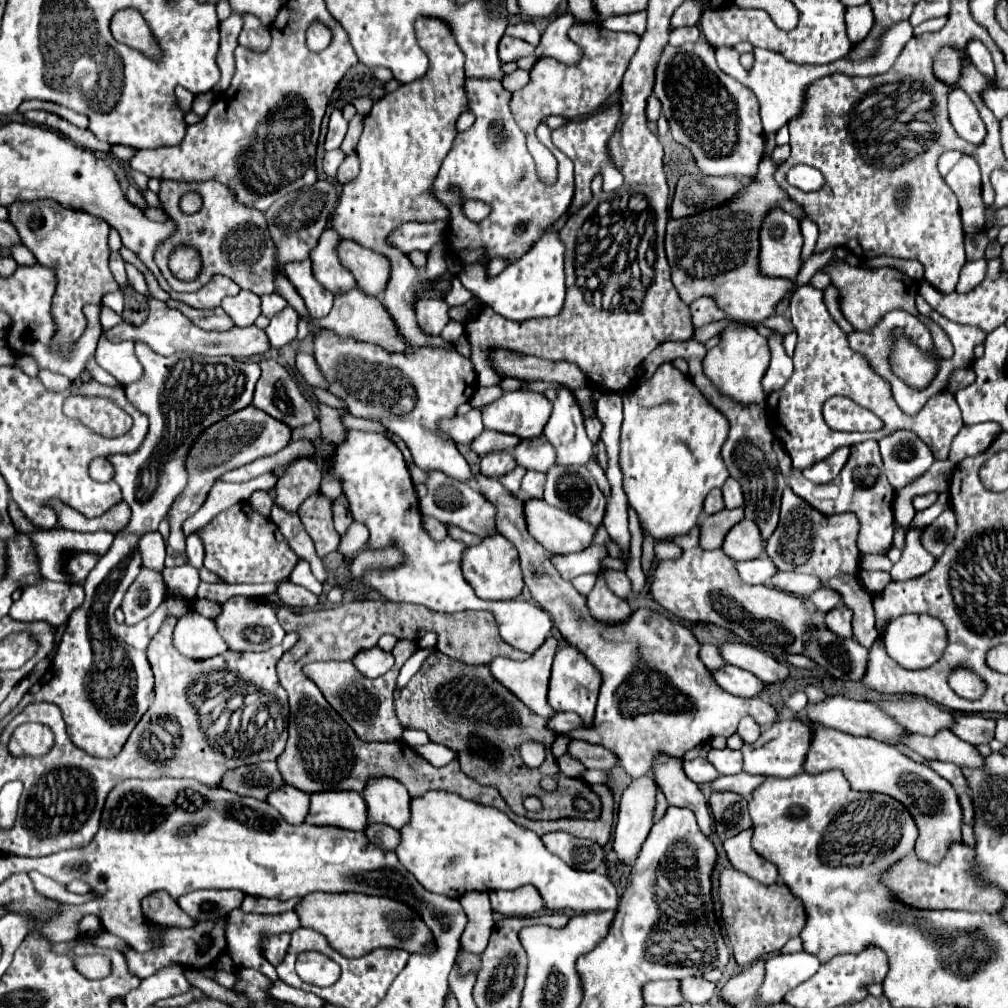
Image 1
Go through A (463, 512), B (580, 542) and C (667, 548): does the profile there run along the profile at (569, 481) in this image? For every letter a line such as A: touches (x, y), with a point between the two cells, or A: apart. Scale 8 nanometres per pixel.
A: apart
B: touches (568, 512)
C: apart

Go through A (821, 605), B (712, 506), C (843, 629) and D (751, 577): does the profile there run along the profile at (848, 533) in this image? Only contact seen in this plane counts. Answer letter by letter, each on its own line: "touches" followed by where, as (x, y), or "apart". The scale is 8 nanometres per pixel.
A: touches (833, 590)
B: apart
C: touches (851, 617)
D: touches (771, 560)

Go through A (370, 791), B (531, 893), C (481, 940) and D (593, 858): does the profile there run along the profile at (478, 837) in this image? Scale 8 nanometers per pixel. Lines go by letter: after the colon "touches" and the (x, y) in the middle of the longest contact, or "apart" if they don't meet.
A: touches (410, 814)
B: touches (522, 886)
C: touches (473, 890)
D: touches (563, 860)

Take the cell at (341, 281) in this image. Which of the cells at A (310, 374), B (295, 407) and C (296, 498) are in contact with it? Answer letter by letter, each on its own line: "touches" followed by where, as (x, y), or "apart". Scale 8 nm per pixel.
A: apart
B: apart
C: apart

